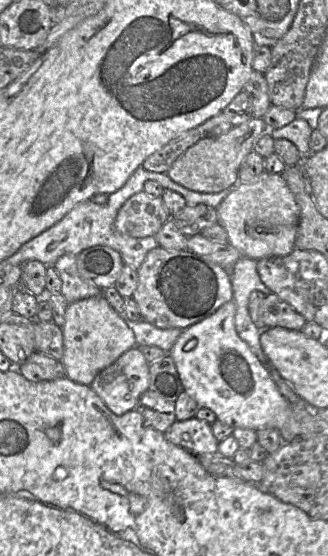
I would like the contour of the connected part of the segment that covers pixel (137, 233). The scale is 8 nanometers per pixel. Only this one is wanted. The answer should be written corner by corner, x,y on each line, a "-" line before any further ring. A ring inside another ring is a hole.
143,190
130,197
119,209
115,228
133,238
155,236
170,219
162,197
153,197

